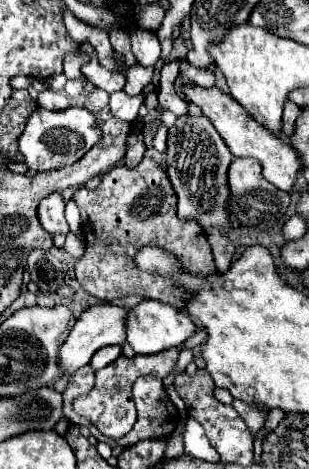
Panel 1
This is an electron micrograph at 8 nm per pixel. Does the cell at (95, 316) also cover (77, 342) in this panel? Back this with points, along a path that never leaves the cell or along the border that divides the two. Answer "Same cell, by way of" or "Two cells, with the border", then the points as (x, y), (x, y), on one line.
Same cell, by way of (76, 337)

